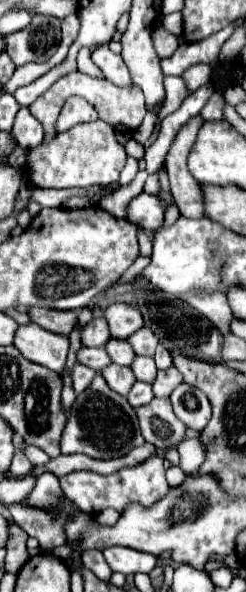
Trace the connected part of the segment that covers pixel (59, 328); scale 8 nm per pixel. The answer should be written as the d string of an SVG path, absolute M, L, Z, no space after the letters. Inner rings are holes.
M32 307L30 317L40 327L64 337L70 337L72 329L78 325L78 315L74 311L52 311L44 307Z

